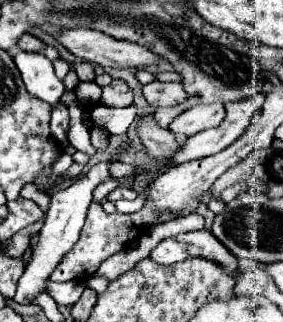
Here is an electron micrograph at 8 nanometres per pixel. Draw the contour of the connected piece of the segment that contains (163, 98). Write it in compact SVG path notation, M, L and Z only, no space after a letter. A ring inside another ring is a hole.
M153 81L143 85L143 95L151 107L175 107L185 103L187 95L181 83L161 83Z

